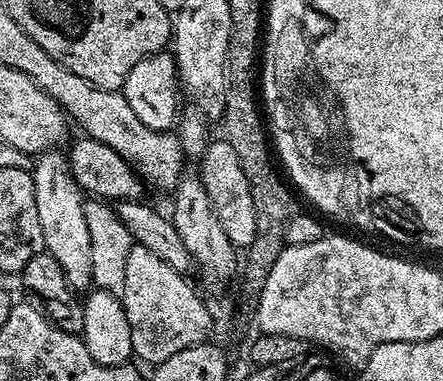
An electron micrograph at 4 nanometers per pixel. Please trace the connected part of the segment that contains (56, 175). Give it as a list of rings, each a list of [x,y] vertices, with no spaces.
[[[59,147],[35,157],[36,165],[31,165],[34,182],[34,202],[38,205],[38,219],[42,225],[45,249],[62,266],[66,282],[73,290],[88,290],[93,287],[92,263],[90,262],[90,229],[86,227],[86,194],[78,186],[68,165],[67,155]]]

